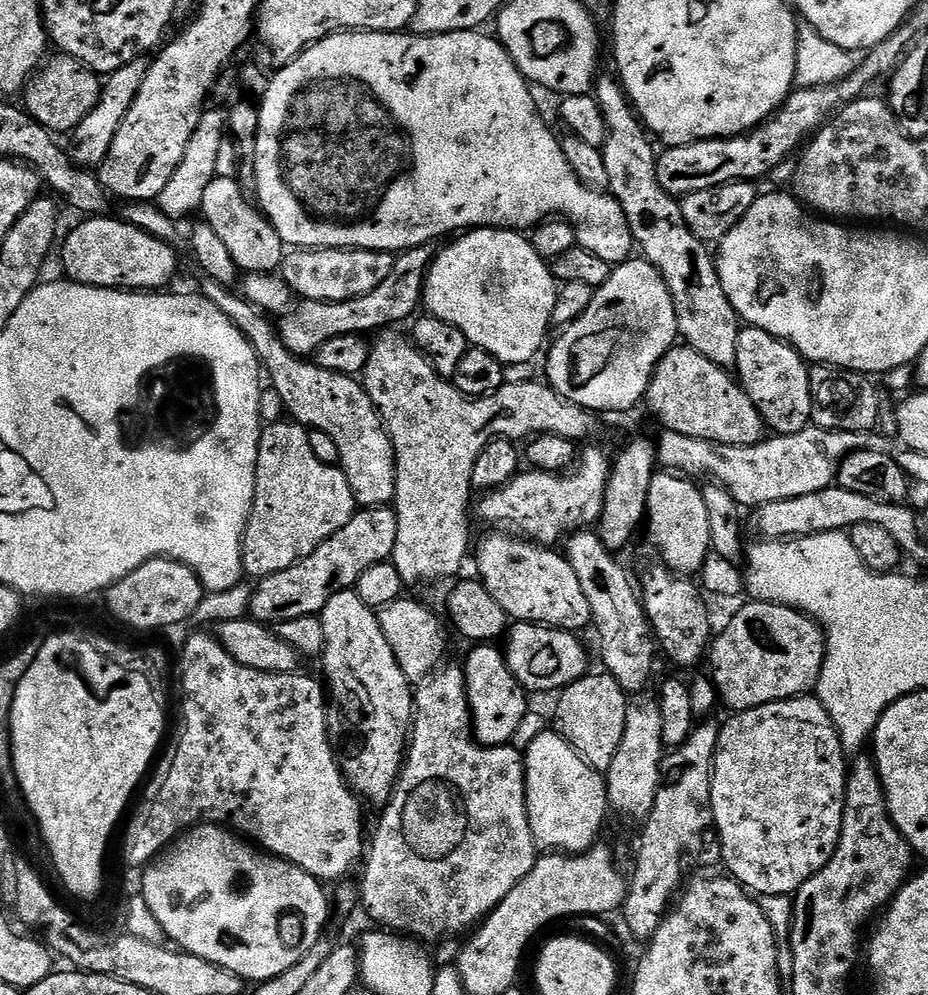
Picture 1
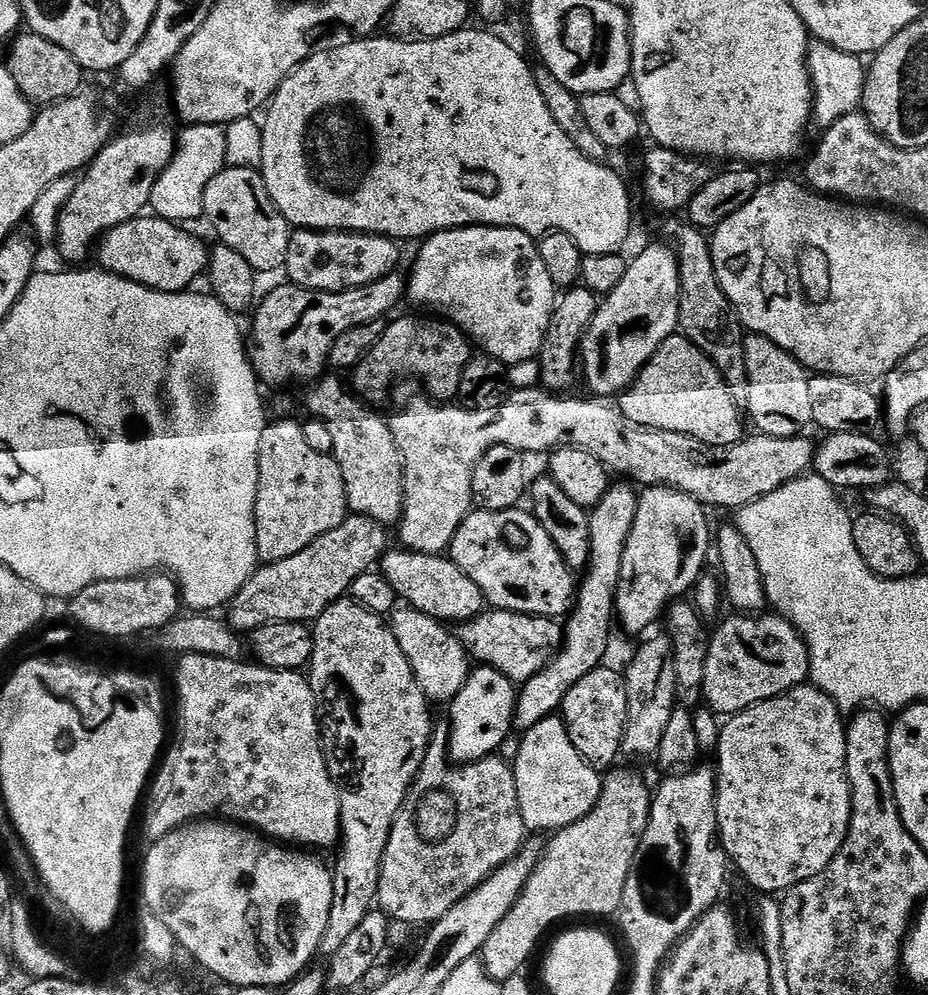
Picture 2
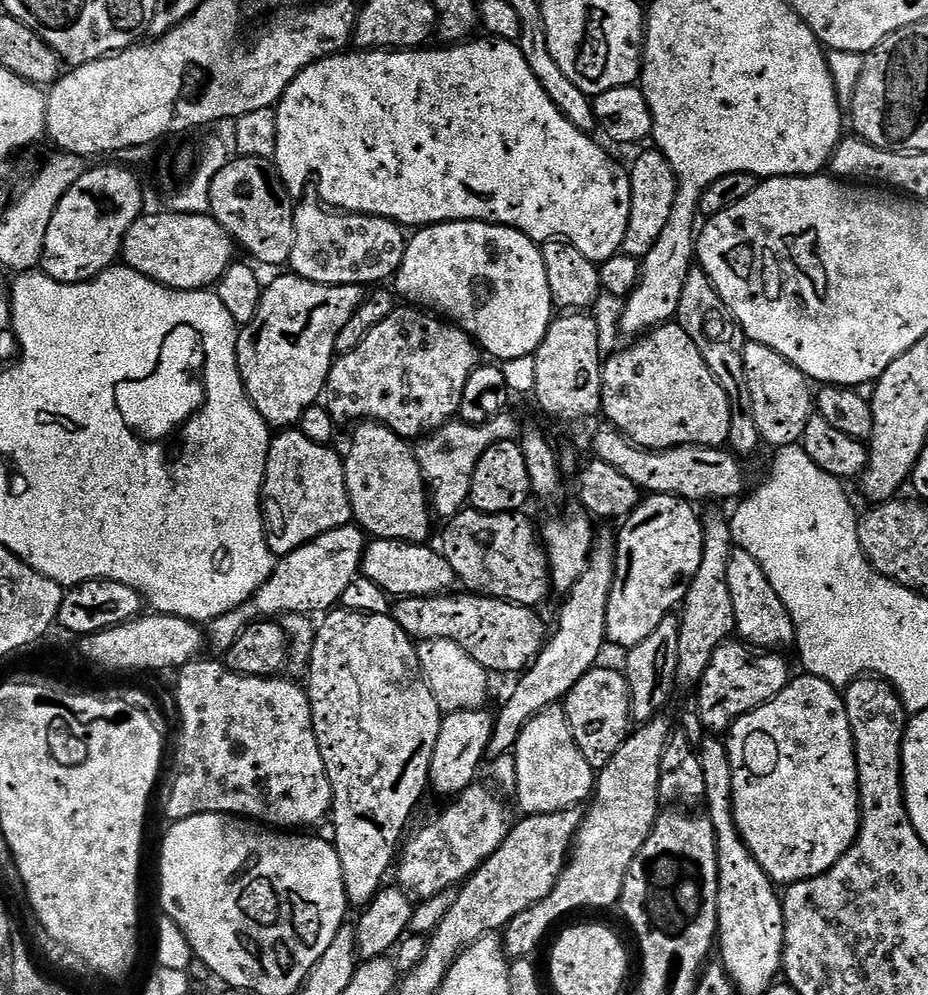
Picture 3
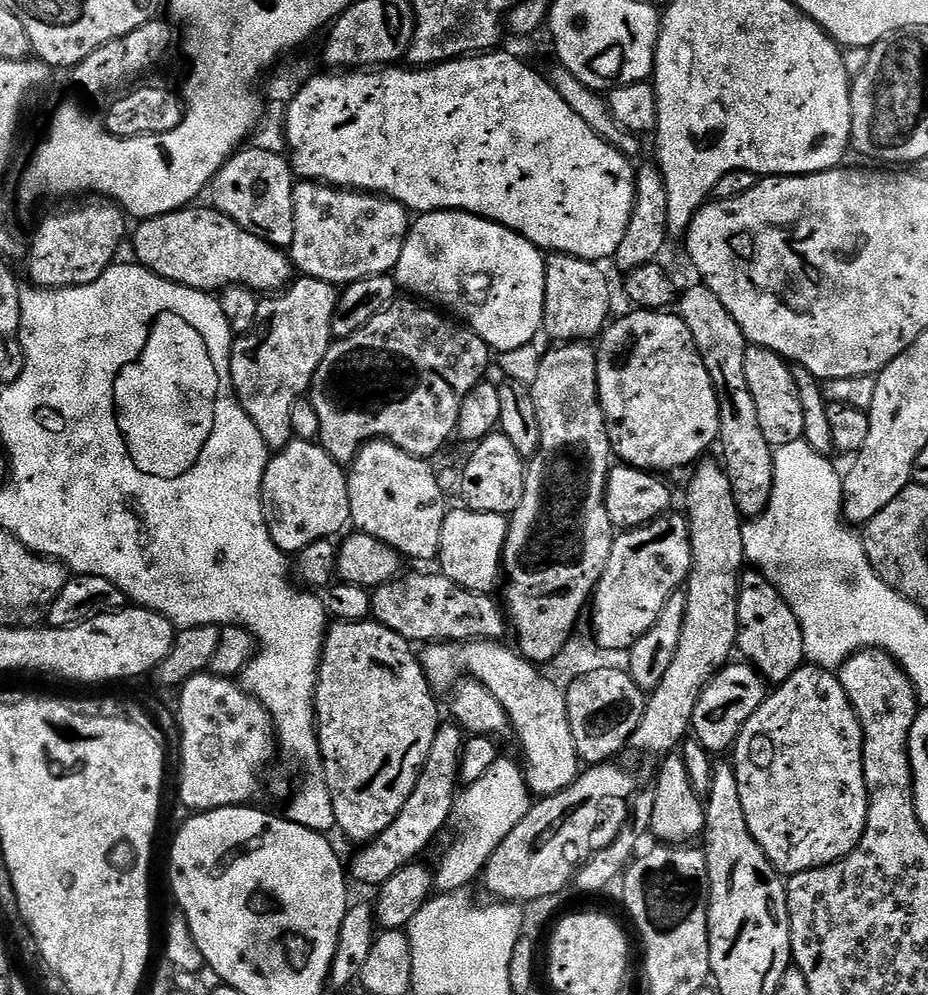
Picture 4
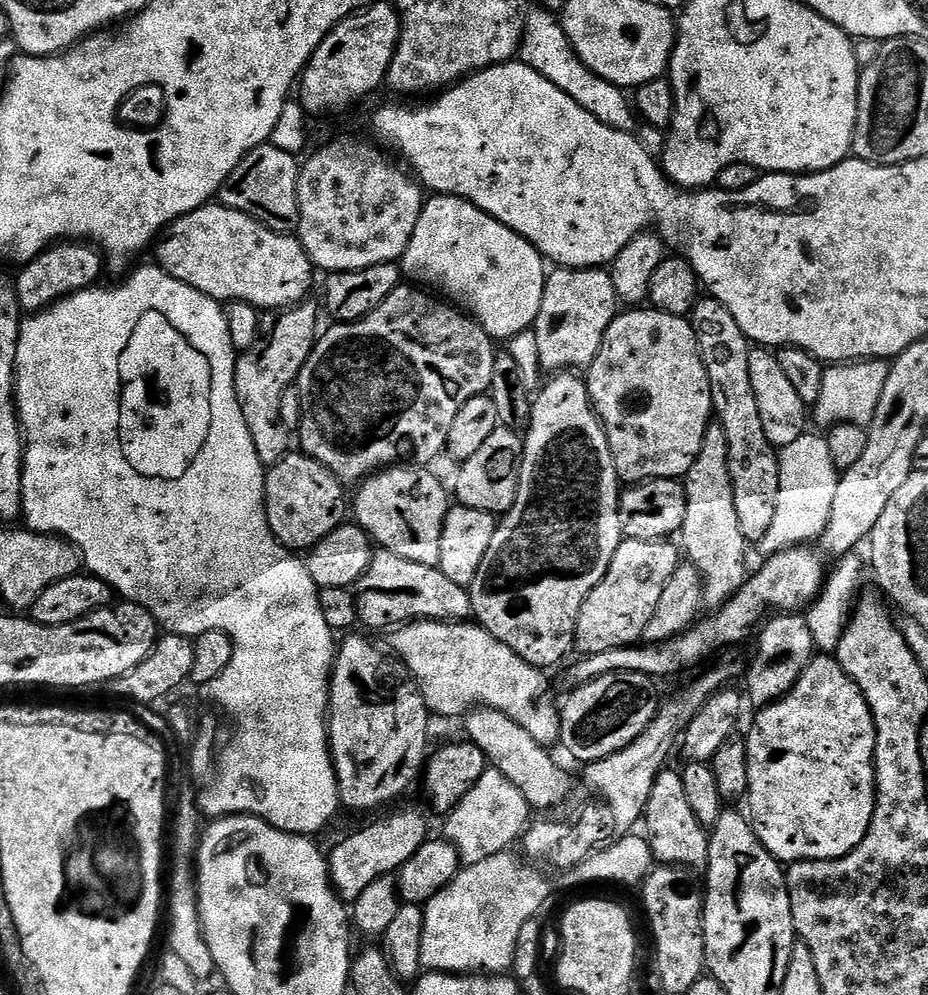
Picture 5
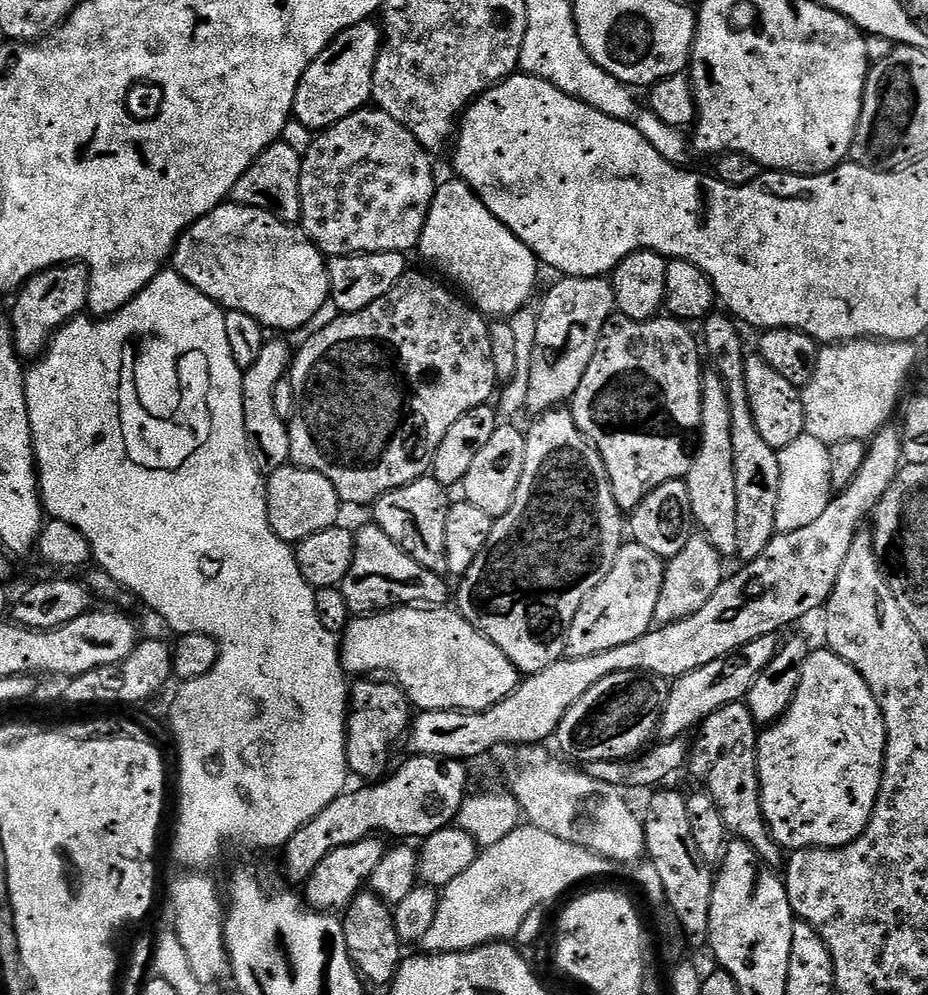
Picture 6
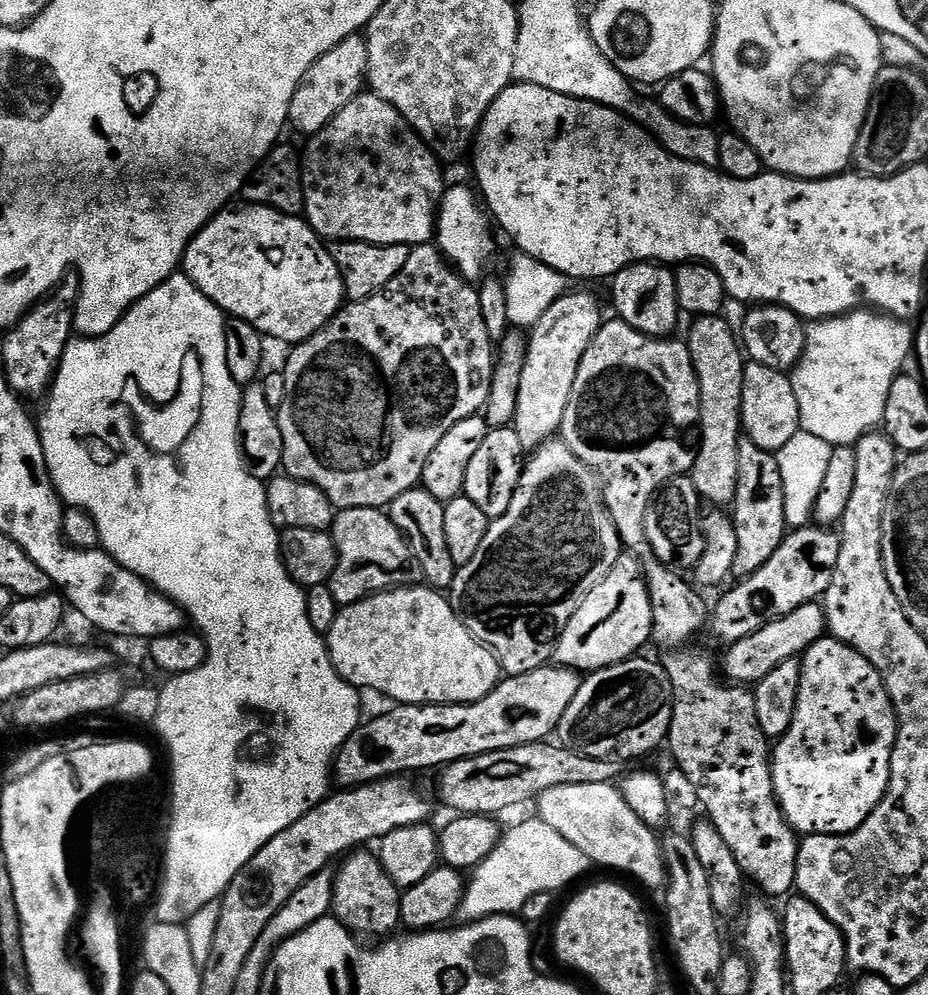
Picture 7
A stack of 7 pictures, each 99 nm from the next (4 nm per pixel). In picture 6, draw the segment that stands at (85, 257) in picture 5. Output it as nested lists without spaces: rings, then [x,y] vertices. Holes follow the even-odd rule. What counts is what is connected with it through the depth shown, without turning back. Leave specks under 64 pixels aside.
[[[82,262],[56,264],[30,277],[15,293],[16,301],[10,307],[16,355],[28,362],[43,356],[56,331],[87,309],[89,294],[90,274]]]

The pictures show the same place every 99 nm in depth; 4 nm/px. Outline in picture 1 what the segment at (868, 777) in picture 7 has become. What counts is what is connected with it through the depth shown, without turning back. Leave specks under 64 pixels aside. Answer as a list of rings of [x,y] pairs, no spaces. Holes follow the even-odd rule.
[[[805,694],[803,696],[794,696],[791,700],[779,700],[778,702],[770,702],[763,704],[757,708],[751,708],[745,712],[737,712],[729,715],[728,721],[723,721],[720,729],[720,737],[718,738],[718,746],[716,747],[716,761],[712,767],[712,822],[714,825],[714,832],[720,835],[720,852],[724,855],[724,864],[727,871],[730,873],[733,880],[737,880],[739,884],[744,885],[749,892],[759,894],[760,896],[770,896],[773,898],[788,898],[797,892],[805,882],[814,874],[818,874],[818,870],[822,870],[830,862],[830,858],[834,854],[834,850],[838,846],[838,838],[842,834],[842,818],[844,817],[844,799],[846,798],[846,782],[848,781],[848,774],[850,771],[849,761],[844,755],[844,747],[840,741],[840,732],[834,726],[834,722],[830,718],[828,711],[822,706],[822,702],[817,700],[815,695]]]

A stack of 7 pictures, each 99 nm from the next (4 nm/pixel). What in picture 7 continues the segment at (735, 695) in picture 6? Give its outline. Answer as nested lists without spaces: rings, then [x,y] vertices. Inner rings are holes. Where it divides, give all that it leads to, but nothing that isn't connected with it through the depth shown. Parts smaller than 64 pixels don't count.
[[[816,602],[803,604],[798,606],[798,610],[790,610],[790,614],[780,616],[774,622],[762,626],[762,630],[727,645],[728,653],[724,656],[724,664],[722,660],[723,675],[737,685],[754,686],[781,662],[803,657],[809,646],[825,639],[825,636],[826,621],[823,607]]]

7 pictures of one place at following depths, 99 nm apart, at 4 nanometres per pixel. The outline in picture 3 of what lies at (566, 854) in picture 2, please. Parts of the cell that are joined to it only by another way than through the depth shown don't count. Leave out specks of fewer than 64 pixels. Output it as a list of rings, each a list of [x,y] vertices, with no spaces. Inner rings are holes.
[[[661,714],[649,720],[647,724],[639,725],[626,739],[622,746],[618,746],[618,754],[606,762],[606,766],[599,769],[594,789],[594,799],[587,805],[588,813],[584,821],[579,821],[574,833],[576,845],[571,845],[570,855],[567,857],[562,874],[550,890],[546,898],[539,900],[530,910],[522,910],[518,918],[514,918],[502,932],[504,951],[509,957],[531,957],[532,951],[544,940],[551,924],[556,924],[567,912],[576,912],[579,908],[608,908],[619,905],[620,895],[626,882],[626,874],[630,870],[630,862],[646,846],[646,838],[650,838],[652,828],[656,825],[656,818],[662,811],[660,798],[660,771],[662,770],[662,754],[666,750],[666,742],[672,735],[673,725],[668,725],[667,715]]]

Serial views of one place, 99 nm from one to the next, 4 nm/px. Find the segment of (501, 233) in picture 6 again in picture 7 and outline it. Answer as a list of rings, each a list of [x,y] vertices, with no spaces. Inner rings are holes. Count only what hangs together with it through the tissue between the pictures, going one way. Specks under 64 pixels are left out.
[[[452,187],[445,191],[434,240],[444,257],[455,266],[464,279],[476,282],[485,275],[483,272],[487,270],[488,263],[496,252],[496,244],[492,241],[493,225],[490,223],[489,213],[482,207],[477,193],[473,189],[472,192],[468,188]]]

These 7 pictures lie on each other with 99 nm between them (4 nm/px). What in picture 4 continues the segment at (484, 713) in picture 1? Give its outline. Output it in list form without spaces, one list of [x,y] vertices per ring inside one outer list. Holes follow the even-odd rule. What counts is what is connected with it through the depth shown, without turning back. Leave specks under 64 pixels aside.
[[[444,722],[434,734],[434,743],[430,746],[430,758],[426,758],[426,766],[414,786],[414,794],[402,806],[398,818],[378,834],[376,840],[370,840],[359,849],[360,852],[350,860],[350,876],[353,881],[360,884],[373,884],[379,886],[398,870],[402,870],[408,864],[419,861],[420,856],[432,844],[432,839],[439,834],[443,828],[449,827],[452,816],[452,808],[458,797],[458,777],[460,775],[460,759],[464,753],[466,743],[465,733],[459,724],[455,722]]]

